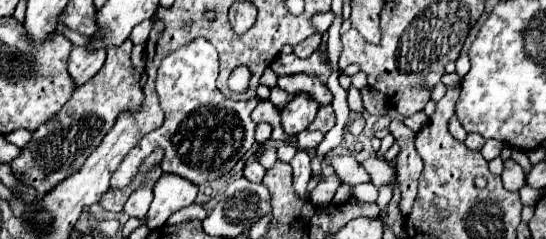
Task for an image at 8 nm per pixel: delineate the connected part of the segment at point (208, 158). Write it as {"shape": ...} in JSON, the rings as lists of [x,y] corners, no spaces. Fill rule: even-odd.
{"shape":[[[198,38],[164,58],[156,78],[158,96],[164,96],[164,124],[158,130],[146,134],[140,144],[130,150],[130,154],[112,174],[110,188],[128,186],[138,174],[142,162],[156,148],[164,150],[166,174],[178,174],[196,186],[218,180],[234,168],[234,164],[254,144],[256,124],[252,122],[250,114],[258,100],[254,98],[248,102],[234,102],[224,98],[224,94],[216,88],[216,78],[218,54],[216,48],[204,38]]]}

